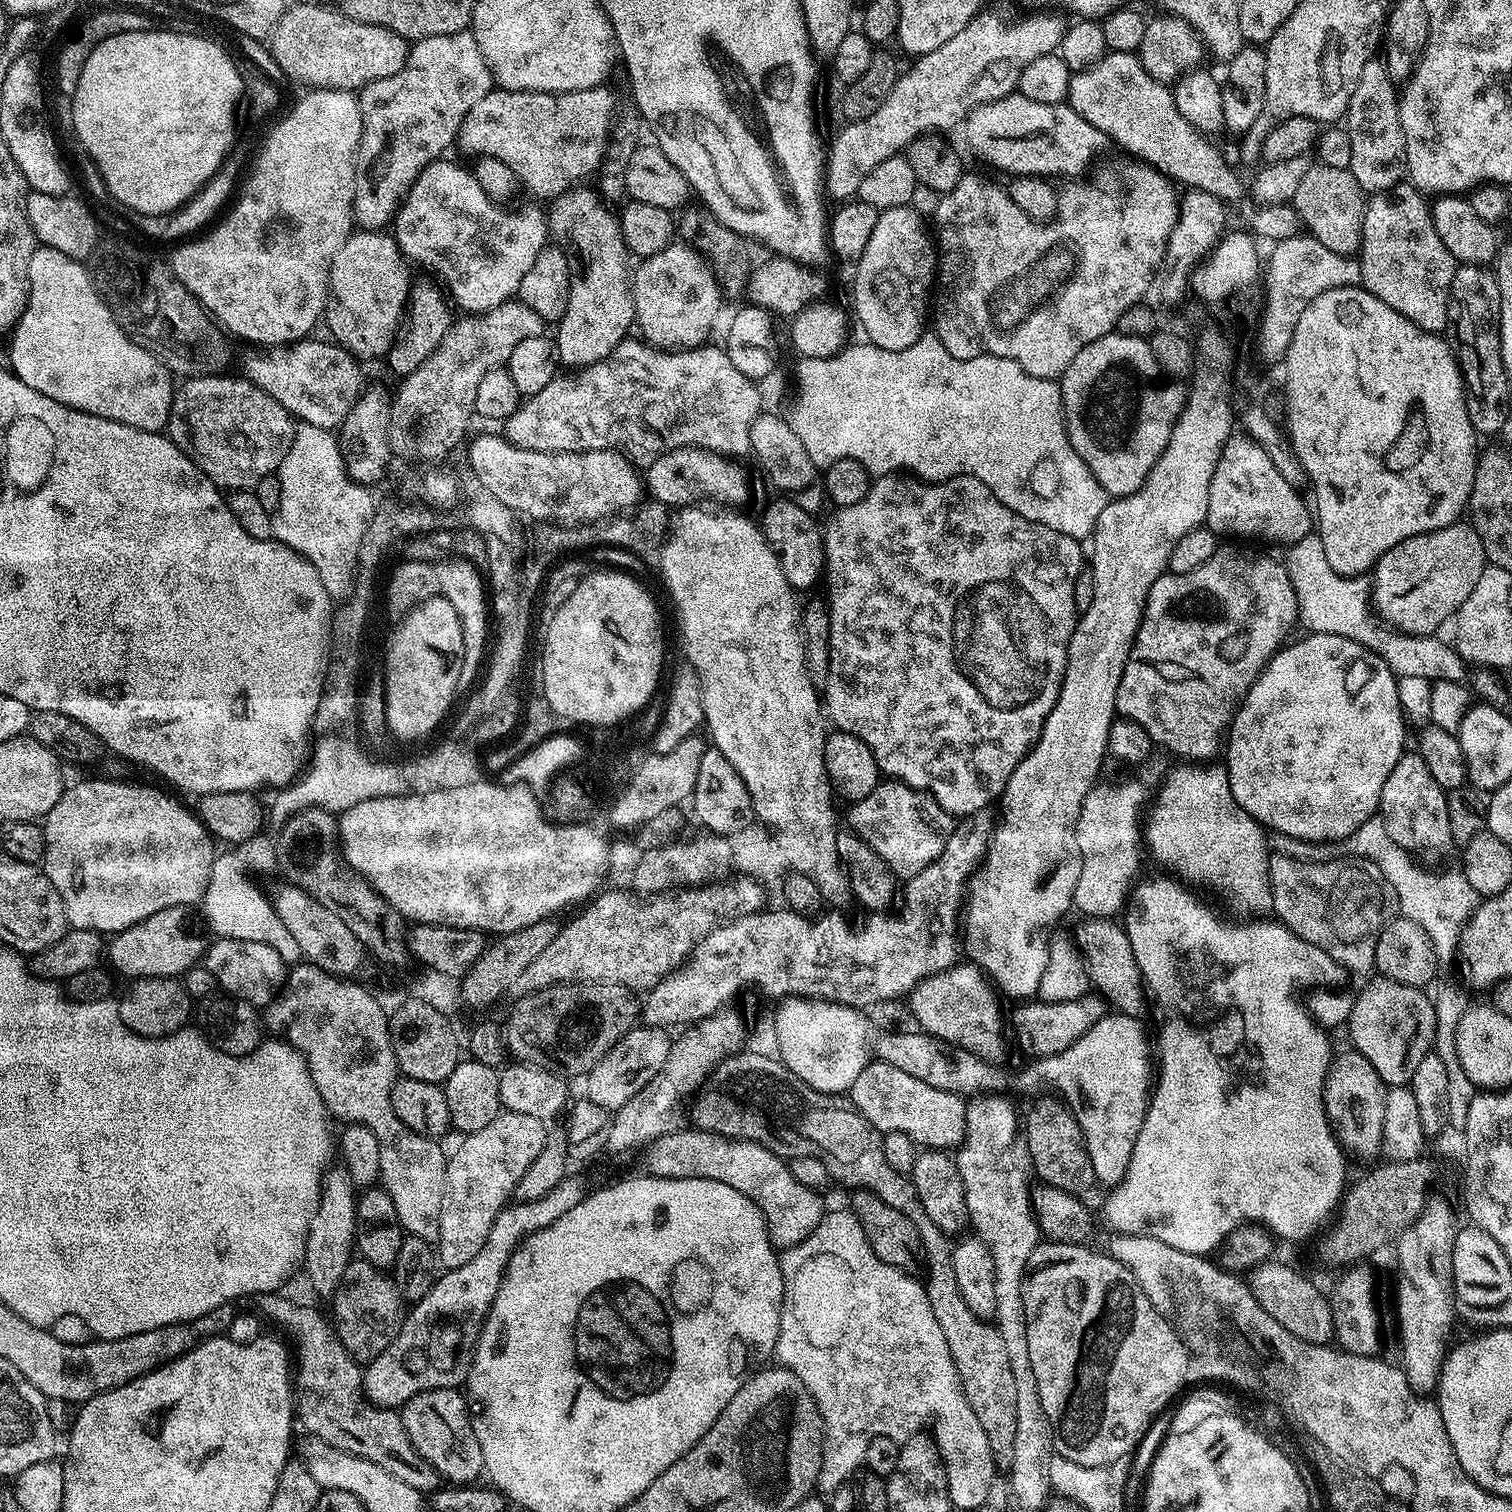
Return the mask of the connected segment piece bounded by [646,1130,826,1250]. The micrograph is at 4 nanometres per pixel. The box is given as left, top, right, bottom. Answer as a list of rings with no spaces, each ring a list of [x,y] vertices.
[[[677,1130],[665,1136],[659,1136],[647,1145],[646,1151],[648,1151],[649,1158],[652,1159],[651,1175],[671,1180],[706,1178],[714,1182],[722,1182],[726,1186],[734,1186],[734,1190],[746,1194],[746,1198],[750,1198],[758,1206],[758,1210],[768,1221],[768,1237],[780,1250],[801,1244],[816,1229],[818,1222],[826,1214],[826,1207],[824,1208],[823,1202],[820,1201],[821,1193],[810,1190],[802,1186],[802,1182],[796,1181],[794,1174],[790,1174],[787,1163],[775,1152],[771,1152],[760,1144],[755,1144],[753,1140],[733,1140],[727,1136],[720,1136],[716,1132],[691,1131]]]

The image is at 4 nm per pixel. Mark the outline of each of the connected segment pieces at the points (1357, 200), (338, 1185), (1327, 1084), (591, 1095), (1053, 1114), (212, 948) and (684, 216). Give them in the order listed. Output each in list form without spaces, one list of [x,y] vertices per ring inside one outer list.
[[[1313,163],[1303,175],[1290,203],[1293,210],[1300,215],[1301,225],[1314,239],[1340,255],[1351,256],[1359,253],[1366,193],[1358,186],[1351,168]]]
[[[329,1170],[320,1188],[318,1210],[308,1224],[308,1241],[304,1247],[303,1267],[308,1267],[308,1280],[320,1292],[331,1294],[340,1284],[346,1266],[353,1259],[356,1242],[356,1201],[352,1181],[347,1171]]]
[[[1347,1050],[1340,1057],[1333,1059],[1328,1065],[1328,1077],[1324,1079],[1324,1109],[1328,1115],[1328,1123],[1335,1139],[1345,1153],[1353,1152],[1360,1160],[1372,1160],[1381,1155],[1382,1122],[1386,1118],[1386,1085],[1378,1078],[1378,1070],[1362,1058],[1355,1050]]]
[[[637,1026],[632,1028],[604,1055],[602,1062],[587,1072],[583,1081],[586,1098],[598,1106],[615,1110],[626,1106],[638,1090],[642,1090],[666,1066],[666,1058],[672,1049],[673,1037],[663,1028]]]
[[[1040,1098],[1035,1101],[1037,1104],[1029,1110],[1028,1120],[1026,1116],[1026,1123],[1022,1128],[1024,1137],[1028,1139],[1035,1179],[1041,1185],[1056,1187],[1071,1194],[1088,1192],[1092,1187],[1097,1187],[1098,1181],[1076,1116],[1063,1099],[1046,1099],[1050,1098]]]
[[[219,937],[205,951],[204,966],[214,974],[217,985],[227,994],[248,1001],[257,1008],[267,1007],[276,999],[287,979],[288,964],[272,946],[245,939]]]
[[[703,206],[692,207],[685,207],[679,213],[679,239],[696,249],[707,260],[708,265],[712,268],[714,278],[720,283],[721,293],[725,297],[738,295],[741,297],[748,287],[748,280],[754,270],[757,270],[758,266],[766,264],[770,257],[770,249],[758,240],[750,240],[747,236],[740,236],[734,230],[730,230],[707,208]]]

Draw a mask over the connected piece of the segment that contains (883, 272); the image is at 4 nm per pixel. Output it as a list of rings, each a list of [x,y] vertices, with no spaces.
[[[911,206],[883,209],[878,218],[878,226],[874,226],[874,234],[870,234],[866,250],[862,250],[862,258],[854,265],[856,281],[852,284],[852,304],[868,335],[865,336],[867,343],[882,350],[906,350],[906,346],[914,346],[914,342],[918,342],[918,338],[926,332],[926,313],[930,308],[928,291],[931,288],[933,291],[934,277],[937,275],[937,249],[929,225],[927,228],[924,222],[925,217]]]

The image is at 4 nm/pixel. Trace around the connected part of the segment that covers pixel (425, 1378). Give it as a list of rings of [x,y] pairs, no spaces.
[[[575,1174],[565,1176],[550,1194],[542,1194],[537,1200],[522,1200],[509,1203],[494,1218],[494,1226],[490,1226],[490,1234],[486,1234],[486,1242],[482,1242],[482,1250],[466,1262],[466,1266],[449,1268],[443,1274],[437,1275],[436,1285],[426,1294],[426,1298],[415,1301],[410,1311],[404,1317],[404,1325],[398,1330],[394,1342],[378,1354],[378,1358],[367,1361],[363,1369],[364,1399],[376,1405],[377,1408],[391,1408],[399,1410],[404,1407],[406,1401],[417,1396],[419,1392],[433,1392],[439,1388],[459,1389],[467,1385],[468,1375],[472,1369],[472,1355],[476,1352],[476,1344],[480,1341],[480,1331],[484,1329],[484,1319],[492,1308],[494,1298],[498,1294],[498,1286],[504,1277],[506,1266],[510,1258],[516,1252],[520,1242],[531,1236],[532,1233],[550,1226],[550,1222],[558,1222],[562,1214],[574,1210],[578,1202],[587,1198],[590,1188],[584,1185],[584,1180]]]

